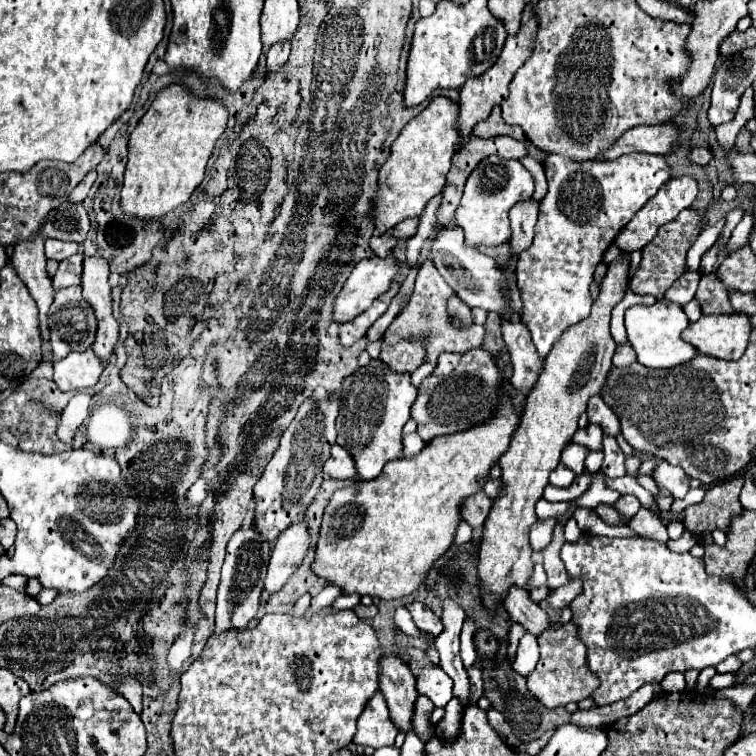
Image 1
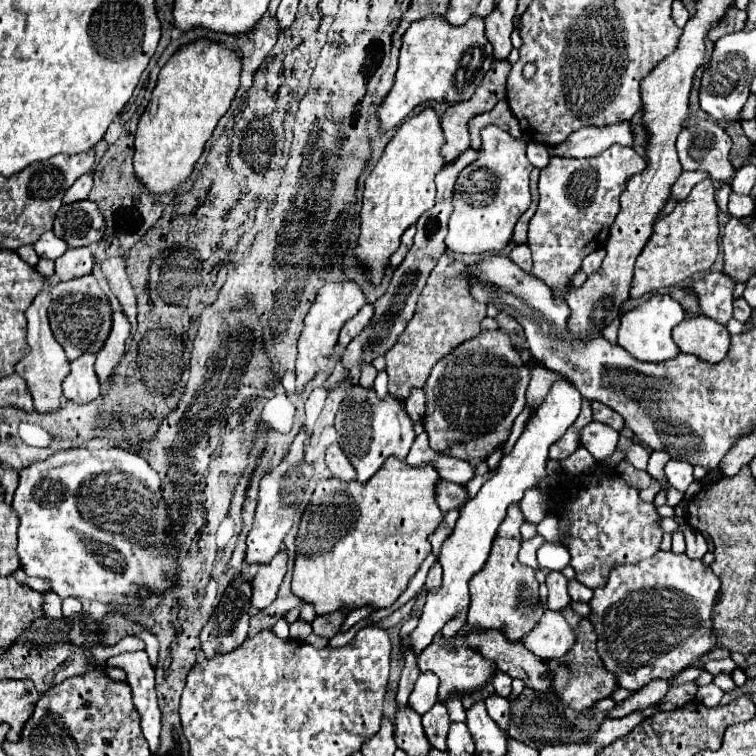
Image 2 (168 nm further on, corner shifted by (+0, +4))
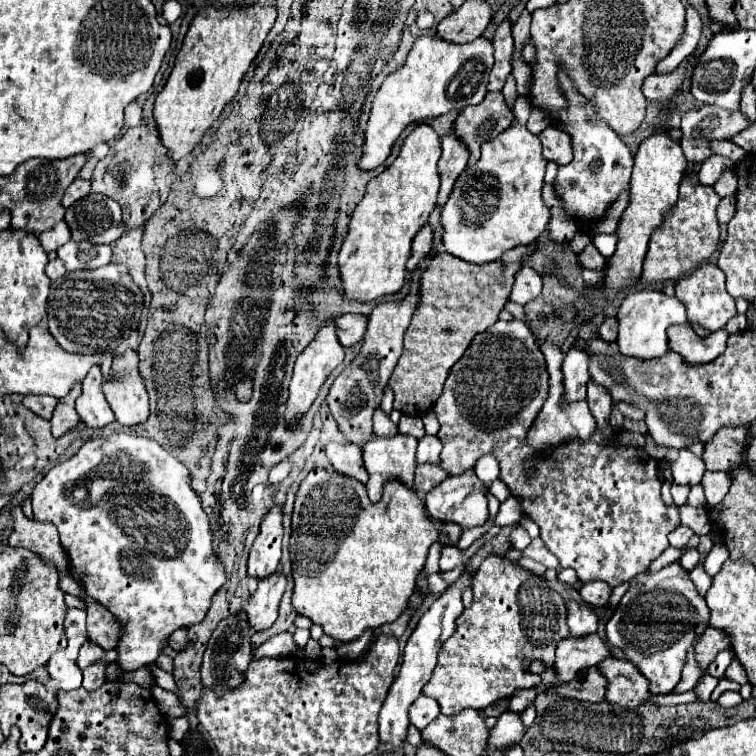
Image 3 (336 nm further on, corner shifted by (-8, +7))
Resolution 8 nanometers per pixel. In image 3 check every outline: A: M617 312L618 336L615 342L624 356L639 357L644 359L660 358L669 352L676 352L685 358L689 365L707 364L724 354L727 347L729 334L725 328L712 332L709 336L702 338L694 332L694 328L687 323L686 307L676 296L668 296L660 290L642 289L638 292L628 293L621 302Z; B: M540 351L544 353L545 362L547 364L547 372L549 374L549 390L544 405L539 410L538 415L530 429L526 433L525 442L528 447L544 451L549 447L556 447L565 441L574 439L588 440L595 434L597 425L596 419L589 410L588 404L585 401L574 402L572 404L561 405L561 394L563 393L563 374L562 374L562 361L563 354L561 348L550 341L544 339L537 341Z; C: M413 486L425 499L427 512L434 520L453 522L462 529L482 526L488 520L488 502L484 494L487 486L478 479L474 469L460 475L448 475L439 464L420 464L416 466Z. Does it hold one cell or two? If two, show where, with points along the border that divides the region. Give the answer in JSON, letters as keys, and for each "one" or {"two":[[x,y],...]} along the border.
{"A":{"two":[[686,323],[673,324],[666,331],[667,345],[671,350]]},"B":"one","C":{"two":[[449,477],[438,483],[424,497]]}}

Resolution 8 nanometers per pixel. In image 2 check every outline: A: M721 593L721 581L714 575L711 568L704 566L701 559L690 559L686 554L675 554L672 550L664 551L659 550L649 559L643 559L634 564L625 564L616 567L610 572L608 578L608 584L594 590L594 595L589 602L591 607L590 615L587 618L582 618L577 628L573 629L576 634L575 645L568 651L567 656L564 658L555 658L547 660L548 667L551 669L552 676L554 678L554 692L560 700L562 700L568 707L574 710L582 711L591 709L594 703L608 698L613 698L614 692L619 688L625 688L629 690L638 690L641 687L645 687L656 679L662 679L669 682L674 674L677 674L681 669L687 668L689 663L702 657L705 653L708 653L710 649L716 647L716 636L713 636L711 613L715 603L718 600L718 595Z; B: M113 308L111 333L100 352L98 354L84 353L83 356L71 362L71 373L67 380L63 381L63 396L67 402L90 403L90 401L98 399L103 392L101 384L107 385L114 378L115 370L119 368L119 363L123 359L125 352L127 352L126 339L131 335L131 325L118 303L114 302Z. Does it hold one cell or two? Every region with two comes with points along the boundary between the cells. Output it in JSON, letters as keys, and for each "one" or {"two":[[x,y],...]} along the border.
{"A":{"two":[[587,617],[597,639],[596,649],[601,661],[615,675],[619,687]]},"B":{"two":[[95,354],[94,372],[96,378],[101,383]]}}

